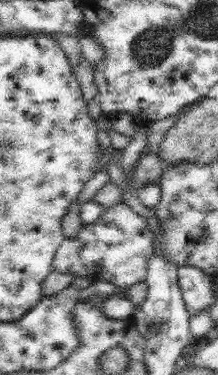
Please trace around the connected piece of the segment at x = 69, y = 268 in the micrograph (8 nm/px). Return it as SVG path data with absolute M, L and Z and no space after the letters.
M127 203L104 209L99 220L81 227L76 237L65 237L53 258L53 269L60 274L87 277L92 282L106 280L126 295L137 282L146 281L149 259L154 250L154 233L138 212Z

